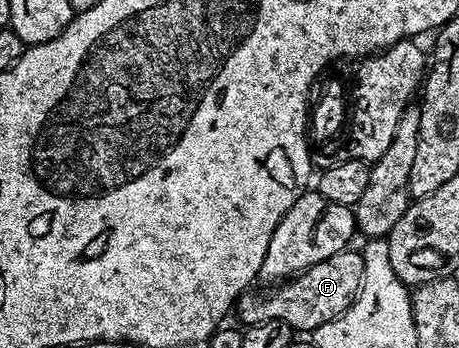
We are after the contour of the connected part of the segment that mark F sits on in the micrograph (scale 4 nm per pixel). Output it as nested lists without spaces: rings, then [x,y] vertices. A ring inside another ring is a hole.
[[[347,249],[340,253],[332,253],[324,261],[309,267],[300,275],[295,275],[269,289],[262,289],[259,295],[243,293],[236,304],[237,322],[246,327],[255,327],[264,321],[284,321],[291,332],[314,332],[320,325],[338,319],[354,303],[358,296],[360,281],[364,277],[364,257],[361,250]]]

